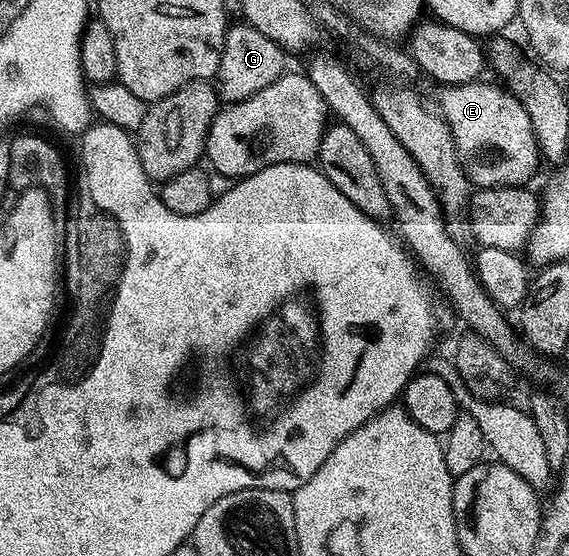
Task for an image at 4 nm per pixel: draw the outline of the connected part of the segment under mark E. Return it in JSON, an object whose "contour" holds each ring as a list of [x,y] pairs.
{"contour":[[[483,81],[445,86],[438,91],[437,110],[451,129],[453,144],[457,148],[457,160],[468,182],[475,188],[530,183],[535,169],[541,166],[541,155],[529,112],[525,112],[510,90],[502,85],[490,86]]]}

